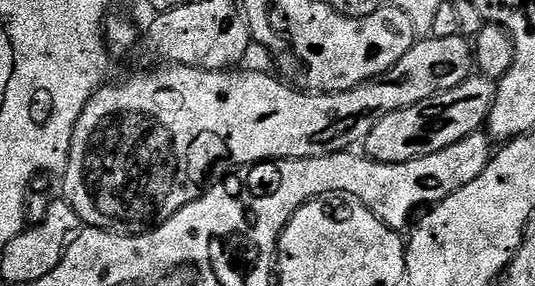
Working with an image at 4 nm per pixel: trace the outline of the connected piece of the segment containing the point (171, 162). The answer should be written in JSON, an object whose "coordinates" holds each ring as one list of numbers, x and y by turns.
{"coordinates":[[458,34,454,37,442,37,434,39,431,37,421,38,398,61,398,65,389,67,385,75,375,79,367,79,362,85,358,85,349,91,330,91,327,93,307,93,303,95,284,83,279,83,272,75,264,71,240,71,241,69,229,69,227,71,203,71,197,67,181,67,179,65,160,65,157,71,148,71,141,79,128,79,117,87,101,86,90,97,86,109,82,109,82,117,78,117,78,125,72,130,70,141,70,157,68,167,65,169,62,182,64,182,63,194,68,203,78,213,81,224,98,231,112,231,116,235,141,235,143,231,151,231,159,223,165,223,178,209,182,209,188,203,200,198,205,190,204,178,215,169,219,163,244,163,240,165,251,165,262,163,270,159,301,159,302,157,318,157,319,155,331,155,333,151,346,151,355,148,390,113,398,109,412,107,416,103,426,101,437,95,439,91,454,89,462,85,462,81,470,78,474,71,474,51,469,40]]}

